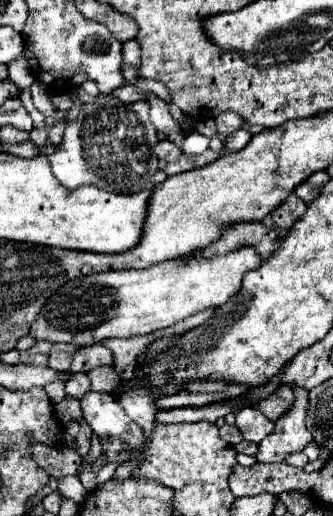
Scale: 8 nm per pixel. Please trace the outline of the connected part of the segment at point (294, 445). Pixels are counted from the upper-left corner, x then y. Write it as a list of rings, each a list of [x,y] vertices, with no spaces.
[[[292,385],[292,391],[292,407],[274,423],[274,433],[260,441],[256,455],[260,463],[280,463],[288,453],[298,453],[312,441],[312,435],[306,431],[304,425],[308,409],[308,391],[304,391],[304,387],[300,385]]]

